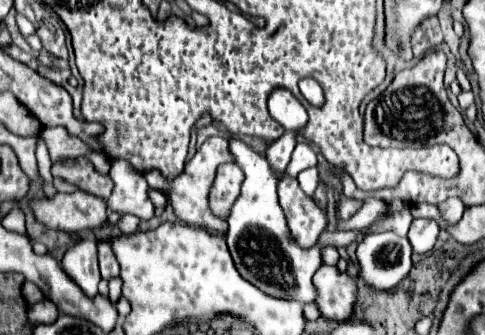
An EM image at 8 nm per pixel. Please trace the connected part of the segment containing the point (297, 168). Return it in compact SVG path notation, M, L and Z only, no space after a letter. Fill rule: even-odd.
M302 140L302 142L296 144L296 148L292 152L292 160L290 160L284 174L286 176L296 176L298 172L302 172L302 170L306 170L310 166L316 166L316 150L312 148L312 144Z

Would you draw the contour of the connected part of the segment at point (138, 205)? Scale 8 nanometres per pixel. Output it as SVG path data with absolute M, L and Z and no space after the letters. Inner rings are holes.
M126 160L112 162L110 176L114 180L114 192L106 200L108 210L118 214L132 214L140 220L154 218L154 204L148 198L148 184L144 174L132 168Z

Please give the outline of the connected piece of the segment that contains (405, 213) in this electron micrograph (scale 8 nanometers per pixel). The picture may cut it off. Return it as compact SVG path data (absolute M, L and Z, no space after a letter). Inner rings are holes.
M232 136L228 140L228 150L232 152L234 162L244 170L246 180L242 184L242 194L236 200L232 214L228 218L228 232L226 232L226 242L232 254L232 260L238 268L238 272L242 274L242 278L246 278L250 284L254 284L256 288L260 288L262 292L276 296L276 298L284 298L284 300L296 300L300 304L312 302L316 298L316 288L312 284L312 276L314 272L322 266L322 258L320 258L320 248L330 244L330 246L346 246L352 244L358 234L374 234L374 232L384 232L384 230L392 230L398 236L406 236L412 224L412 214L408 208L404 210L396 210L396 212L388 212L388 216L384 220L380 220L378 224L372 224L364 230L352 230L352 232L322 232L318 244L314 248L300 248L286 226L286 218L280 210L278 204L278 194L276 194L276 186L280 182L280 174L276 174L266 156L254 152L246 142L242 142L240 138Z

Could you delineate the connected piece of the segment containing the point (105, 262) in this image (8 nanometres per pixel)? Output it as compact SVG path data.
M102 240L98 244L98 262L100 262L100 272L102 272L104 280L116 278L120 274L120 264L118 264L108 240Z

